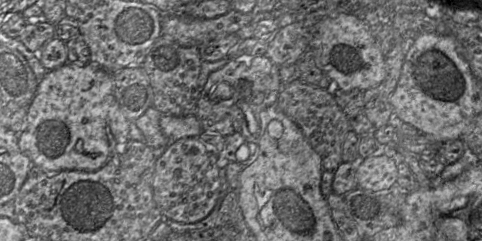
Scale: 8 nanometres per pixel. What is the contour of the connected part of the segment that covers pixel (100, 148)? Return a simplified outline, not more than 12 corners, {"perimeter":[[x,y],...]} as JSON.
{"perimeter":[[101,66],[39,81],[18,134],[48,173],[96,171],[130,141]]}

